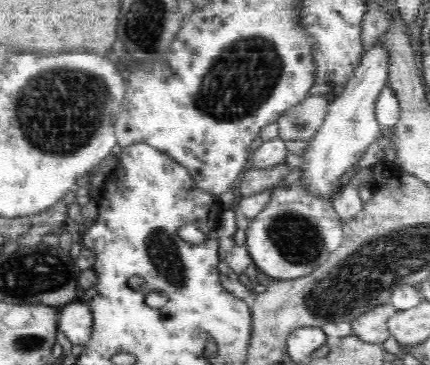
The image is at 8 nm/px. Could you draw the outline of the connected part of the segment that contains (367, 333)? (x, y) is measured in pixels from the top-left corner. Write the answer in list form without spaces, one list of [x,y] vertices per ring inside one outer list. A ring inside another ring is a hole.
[[[390,303],[374,307],[369,312],[363,313],[351,323],[353,334],[358,339],[371,344],[382,344],[391,336],[387,326],[389,317],[392,317],[397,309]]]

